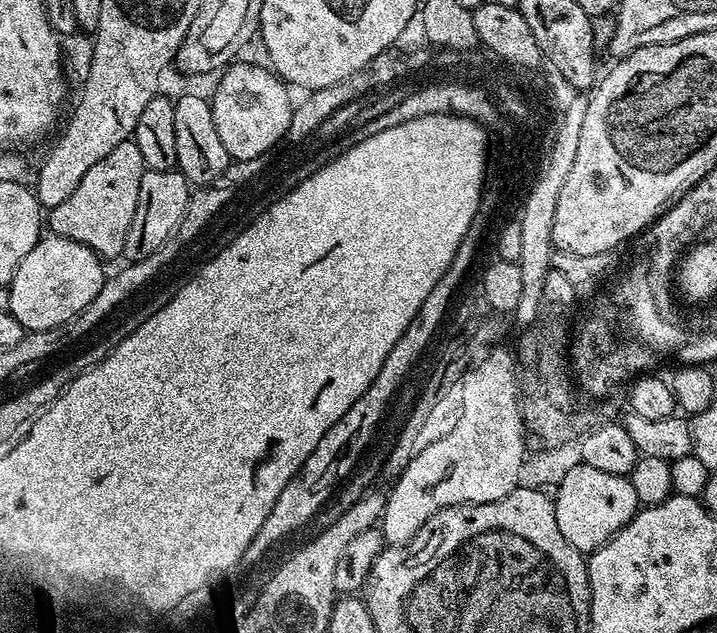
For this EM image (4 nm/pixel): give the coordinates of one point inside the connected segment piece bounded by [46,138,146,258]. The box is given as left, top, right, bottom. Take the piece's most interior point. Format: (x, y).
(98, 215)

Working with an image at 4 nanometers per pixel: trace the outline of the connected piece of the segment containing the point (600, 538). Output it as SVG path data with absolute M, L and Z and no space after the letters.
M581 462L574 466L554 492L556 521L562 538L579 552L591 554L622 531L638 511L634 486L628 476L606 474L606 470L594 470L594 466Z

